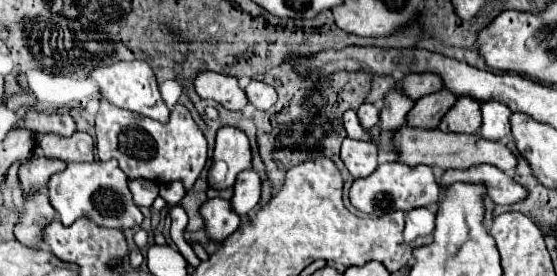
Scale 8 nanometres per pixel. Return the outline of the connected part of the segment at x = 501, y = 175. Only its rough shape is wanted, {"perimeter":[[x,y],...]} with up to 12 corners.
{"perimeter":[[479,164],[447,170],[443,186],[483,184],[495,204],[515,204],[527,190],[503,170]]}

